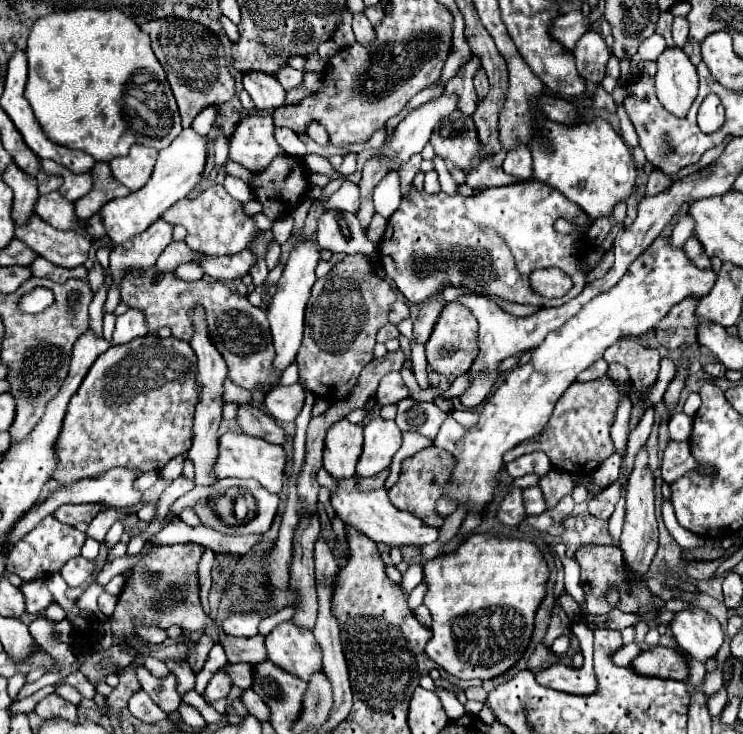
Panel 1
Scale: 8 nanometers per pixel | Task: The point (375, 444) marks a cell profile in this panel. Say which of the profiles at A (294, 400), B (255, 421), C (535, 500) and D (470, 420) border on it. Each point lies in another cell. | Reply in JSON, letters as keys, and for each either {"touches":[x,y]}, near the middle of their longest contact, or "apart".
{"A":"apart","B":"apart","C":"apart","D":"apart"}

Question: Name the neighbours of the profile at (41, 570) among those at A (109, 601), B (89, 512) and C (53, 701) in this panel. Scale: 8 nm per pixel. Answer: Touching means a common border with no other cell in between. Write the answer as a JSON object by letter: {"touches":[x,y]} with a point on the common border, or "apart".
{"A":"apart","B":{"touches":[62,521]},"C":"apart"}

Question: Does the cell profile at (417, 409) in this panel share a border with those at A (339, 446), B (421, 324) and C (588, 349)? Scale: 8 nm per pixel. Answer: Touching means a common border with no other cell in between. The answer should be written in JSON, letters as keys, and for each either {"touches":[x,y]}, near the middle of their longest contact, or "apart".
{"A":"apart","B":"apart","C":{"touches":[440,427]}}

